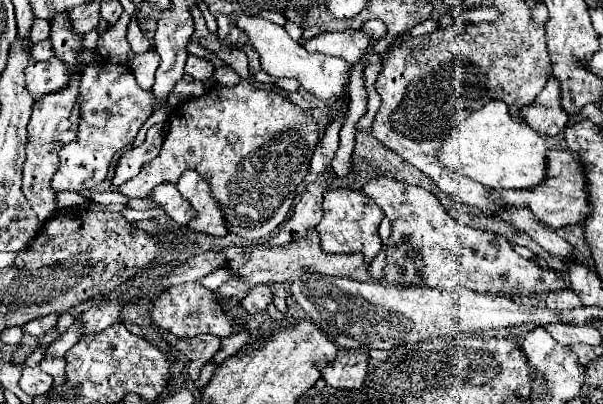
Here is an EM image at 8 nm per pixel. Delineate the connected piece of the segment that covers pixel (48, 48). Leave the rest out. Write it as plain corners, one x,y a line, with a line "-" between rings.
48,39
46,41
40,41
40,43
34,43
34,47
30,49
30,53
38,61
46,61
46,59
54,57
54,51
52,51
52,45
50,45

